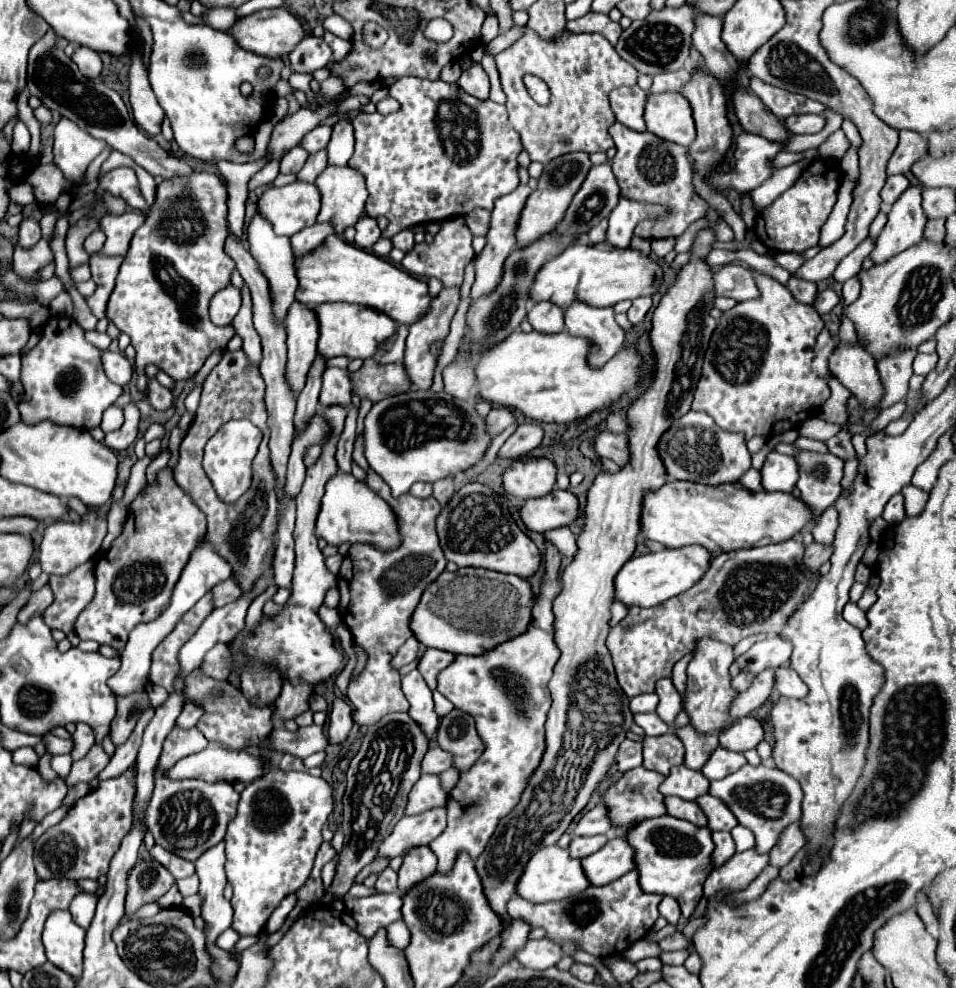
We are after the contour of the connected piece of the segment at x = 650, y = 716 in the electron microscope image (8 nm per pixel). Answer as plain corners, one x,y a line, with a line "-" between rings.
641,713
635,717
635,723
641,725
641,729
647,733
647,735
665,735
669,731
669,725
665,725
657,713

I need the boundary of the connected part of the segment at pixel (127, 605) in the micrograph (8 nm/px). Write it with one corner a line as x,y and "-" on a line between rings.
169,467
161,469
157,473
157,483
147,485
145,491
139,493
129,503
123,533
111,543
109,553
95,565
95,587
97,587
95,597
81,611
74,625
79,639
93,639
99,645
111,645
113,649
121,651
125,647
127,635
133,631
135,625
157,619
169,605
171,591
203,533
205,533
205,513
201,513
201,509
193,503
191,495
177,485
171,469

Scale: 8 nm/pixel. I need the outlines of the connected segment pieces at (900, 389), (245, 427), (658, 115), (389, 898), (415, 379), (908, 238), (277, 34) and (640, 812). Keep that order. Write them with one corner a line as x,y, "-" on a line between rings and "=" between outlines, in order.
903,349
891,355
885,355
877,361
877,371
881,375
881,383
885,385
883,407
889,407
901,401
907,395
907,385
913,375
911,363
915,359
915,349
=
245,419
229,421
209,439
205,447
205,457
203,457
203,469
213,483
217,497
223,503
233,505
251,487
251,473
253,473
251,463
257,455
261,439
263,439
261,431
255,425
251,425
251,421
245,421
=
681,93
649,95
645,105
645,123
651,133
663,141
689,147
695,137
695,123
689,103
=
397,893
389,895
371,895
361,899
347,899
345,911
359,925
359,933
369,941
381,925
389,925
401,919
401,897
=
443,289
429,305
429,309
409,327
409,337
405,341
405,357
403,367
407,371
407,377
411,381
413,389
431,389
433,383
433,371
435,371
435,357
429,353
429,345
437,339
447,337
451,317
459,303
459,289
=
911,185
893,203
889,211
889,221
883,227
871,253
871,259
875,263
887,261
889,257
901,253
909,245
915,245
915,241
923,239
923,229
927,223
927,215
921,207
923,189
925,187
921,185
=
285,7
263,9
263,11
257,11
253,15
247,15
247,17
237,17
233,27
227,33
233,35
233,39
243,49
253,51
257,55
265,55
265,57
285,57
305,37
305,31
303,31
301,23
=
637,767
629,773
625,773
619,781
615,781
605,793
605,805
609,807
609,813
613,817
615,823
615,835
623,837
625,831
635,825
637,821
643,819
651,819
651,817
663,817
667,815
667,807
665,807
665,797
659,793
659,785
663,783
663,775
657,771
649,771
645,767

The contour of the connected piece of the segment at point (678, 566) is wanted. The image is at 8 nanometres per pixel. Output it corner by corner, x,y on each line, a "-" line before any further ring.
687,545
679,549
661,549
655,553
645,553
627,561
627,565
615,577
615,599
623,601
627,607
655,607
677,593
685,593
697,581
703,579
715,553
709,553
703,545

